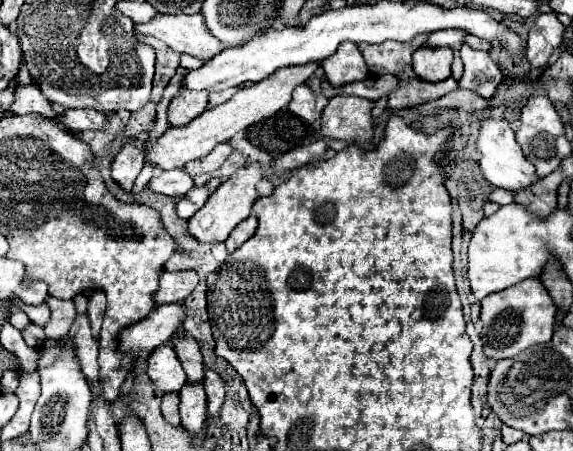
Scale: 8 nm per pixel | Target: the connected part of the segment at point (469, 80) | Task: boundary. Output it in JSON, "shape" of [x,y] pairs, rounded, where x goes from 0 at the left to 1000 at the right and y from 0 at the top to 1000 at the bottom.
{"shape":[[[815,98],[805,102],[805,133],[812,160],[801,177],[801,195],[825,200],[839,217],[860,217],[867,191],[878,177],[878,160],[853,115],[832,115]]]}

